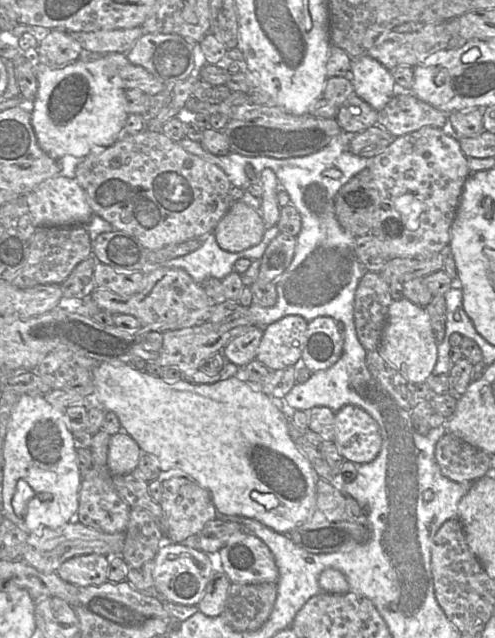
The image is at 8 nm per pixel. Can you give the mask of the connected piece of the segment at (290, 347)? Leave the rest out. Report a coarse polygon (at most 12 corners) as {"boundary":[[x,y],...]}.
{"boundary":[[288,315],[266,326],[256,359],[301,364],[307,325]]}

